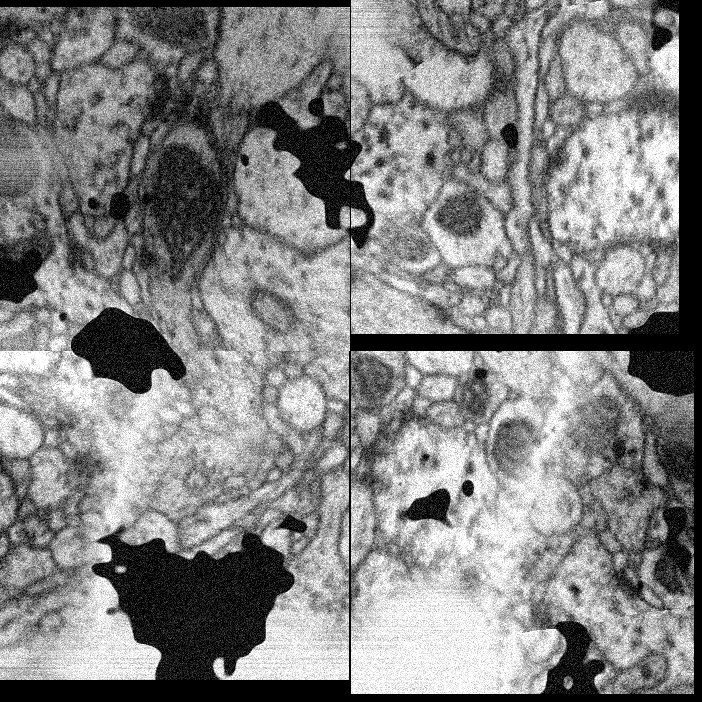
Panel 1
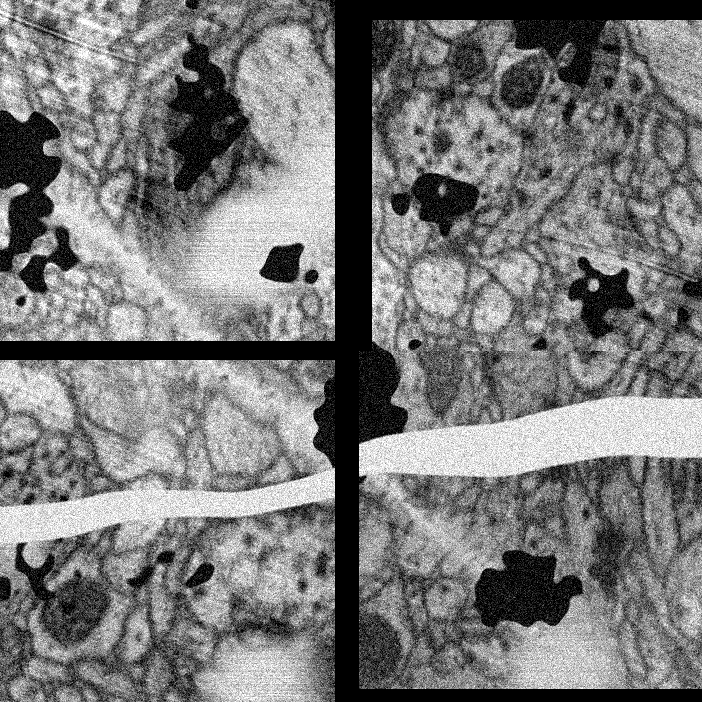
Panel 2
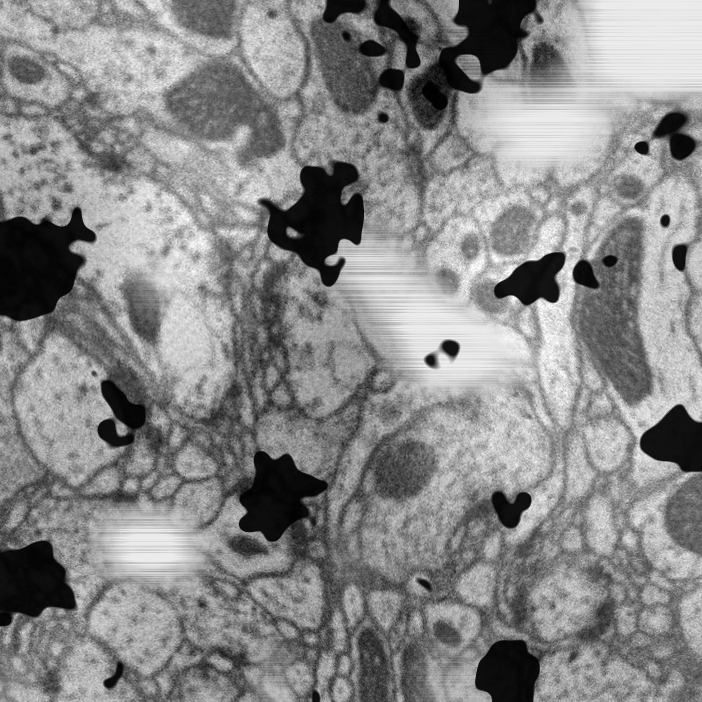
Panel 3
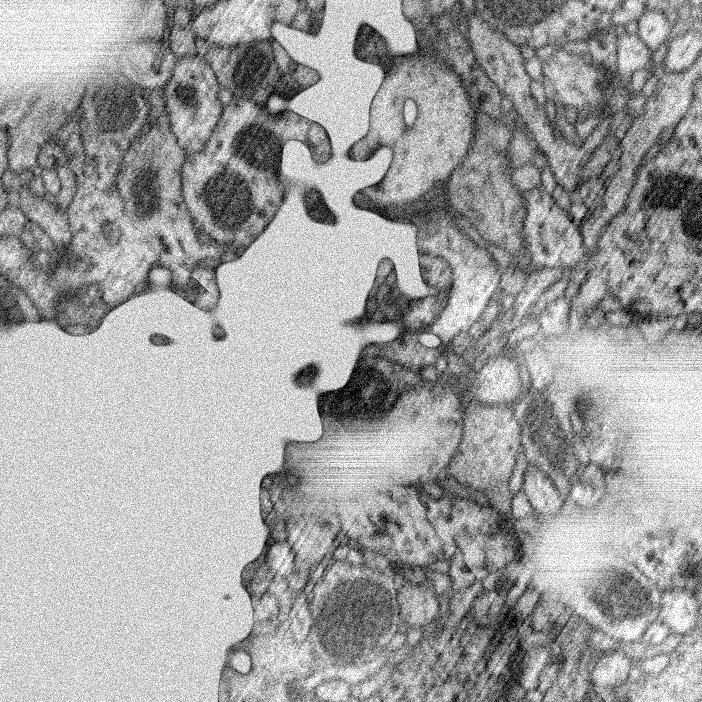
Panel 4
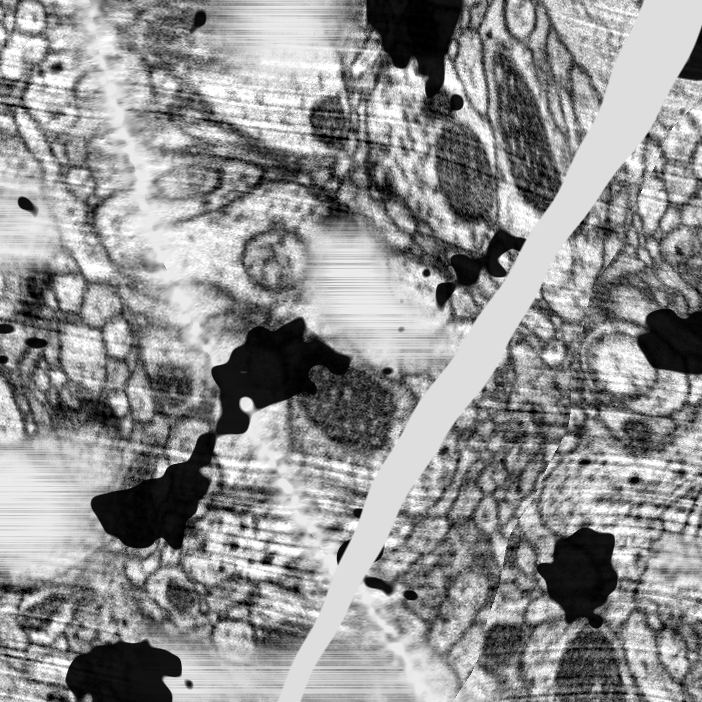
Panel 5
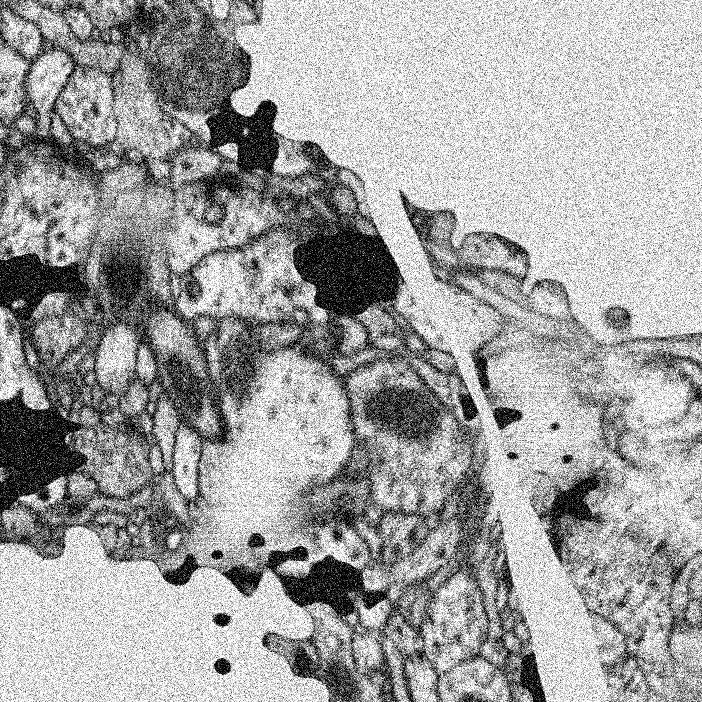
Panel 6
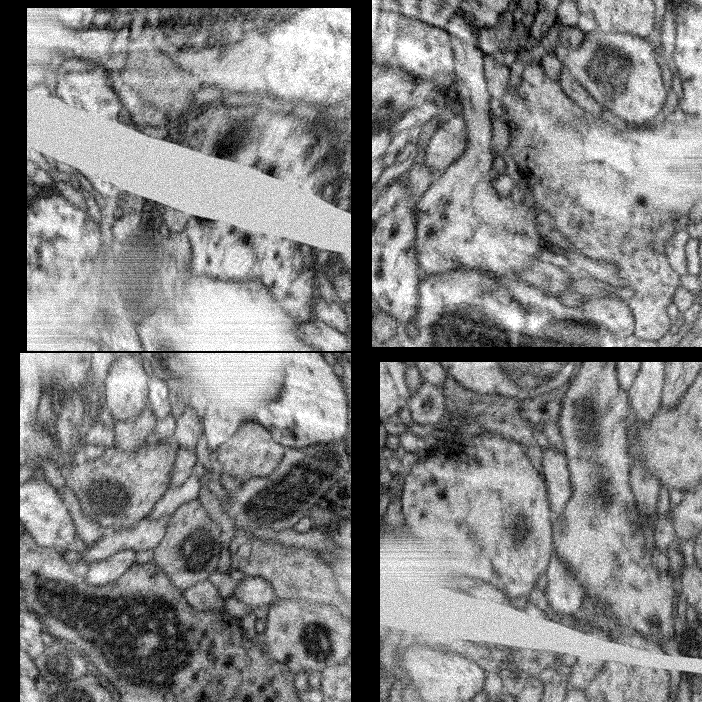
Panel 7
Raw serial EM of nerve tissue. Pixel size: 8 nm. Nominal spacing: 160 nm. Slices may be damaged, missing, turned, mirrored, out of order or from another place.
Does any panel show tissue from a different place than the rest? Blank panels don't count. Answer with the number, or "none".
3

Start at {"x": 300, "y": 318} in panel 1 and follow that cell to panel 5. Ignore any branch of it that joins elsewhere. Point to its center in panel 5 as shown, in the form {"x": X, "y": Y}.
{"x": 204, "y": 248}

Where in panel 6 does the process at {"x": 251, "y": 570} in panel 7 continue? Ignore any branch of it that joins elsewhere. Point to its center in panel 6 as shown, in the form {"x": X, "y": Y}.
{"x": 342, "y": 683}

